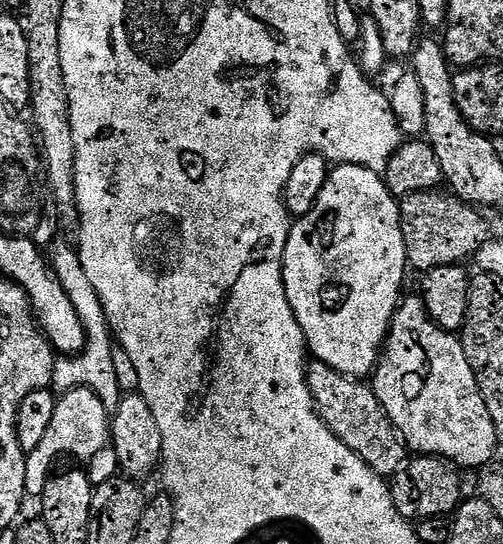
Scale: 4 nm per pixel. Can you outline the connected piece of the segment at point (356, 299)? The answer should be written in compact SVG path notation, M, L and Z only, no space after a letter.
M337 165L329 173L329 178L321 185L321 190L317 193L317 198L313 201L313 206L302 215L301 218L292 222L287 247L283 255L283 283L287 291L287 303L293 301L319 301L319 303L335 303L335 309L387 309L387 311L397 311L398 305L403 300L401 288L405 285L405 272L407 266L401 261L401 249L405 246L403 239L403 227L401 226L401 207L398 198L390 193L385 178L380 173L371 171L367 167L358 165Z

